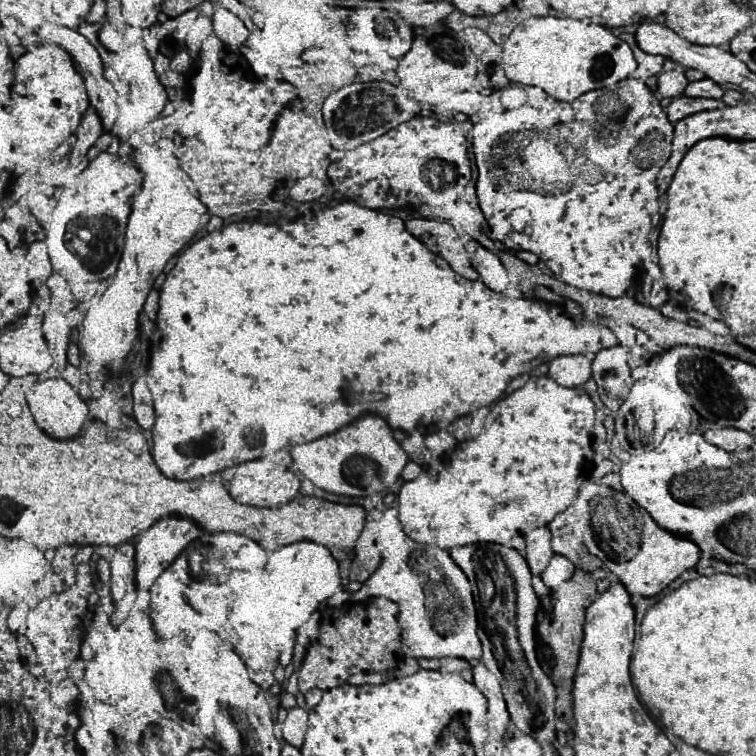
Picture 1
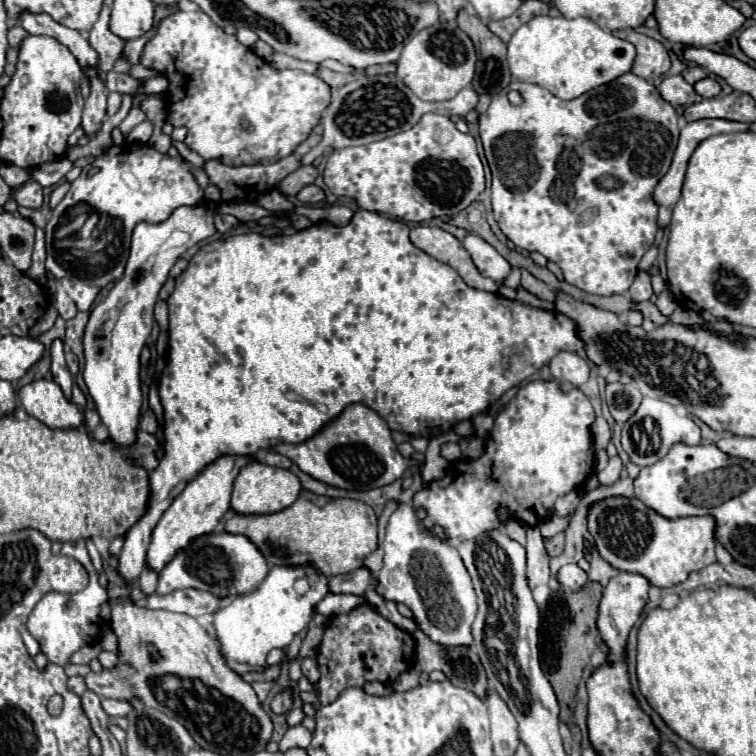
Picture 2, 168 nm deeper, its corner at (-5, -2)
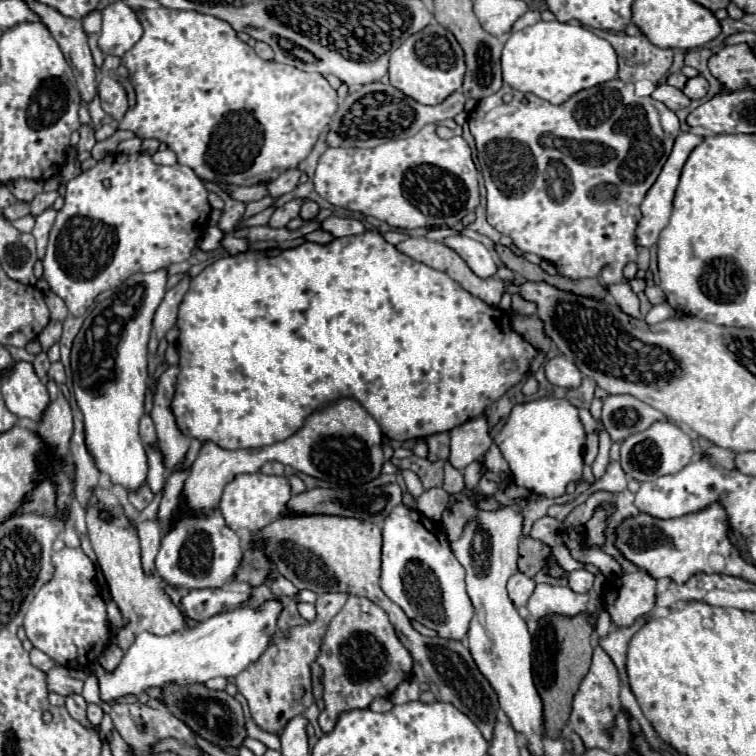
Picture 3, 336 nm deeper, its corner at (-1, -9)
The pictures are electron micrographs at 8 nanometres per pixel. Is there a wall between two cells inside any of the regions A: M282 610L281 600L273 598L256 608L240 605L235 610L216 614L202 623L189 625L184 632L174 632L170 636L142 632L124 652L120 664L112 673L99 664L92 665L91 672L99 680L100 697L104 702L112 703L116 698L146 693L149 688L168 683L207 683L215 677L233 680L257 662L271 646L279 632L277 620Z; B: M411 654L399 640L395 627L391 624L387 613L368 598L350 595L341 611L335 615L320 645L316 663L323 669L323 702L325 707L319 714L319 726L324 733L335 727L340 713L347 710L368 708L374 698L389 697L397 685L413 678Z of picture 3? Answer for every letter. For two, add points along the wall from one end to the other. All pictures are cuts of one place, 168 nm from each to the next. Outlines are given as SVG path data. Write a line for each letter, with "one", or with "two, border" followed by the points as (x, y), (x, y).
A: one
B: one

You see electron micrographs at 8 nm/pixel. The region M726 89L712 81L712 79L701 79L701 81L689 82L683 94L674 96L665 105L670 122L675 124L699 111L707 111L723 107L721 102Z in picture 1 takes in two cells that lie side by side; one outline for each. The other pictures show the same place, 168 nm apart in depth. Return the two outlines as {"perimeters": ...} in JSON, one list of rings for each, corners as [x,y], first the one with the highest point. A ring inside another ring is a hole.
{"perimeters":[[[[701,79],[701,81],[689,82],[688,86],[685,87],[683,92],[686,97],[690,98],[705,98],[705,99],[716,99],[722,100],[726,89],[712,81],[712,79]]],[[[684,94],[674,96],[668,103],[670,103],[670,105],[666,103],[664,108],[668,113],[670,122],[673,124],[680,121],[680,119],[684,119],[684,117],[688,117],[688,115],[699,113],[699,111],[707,111],[723,107],[721,100],[690,98],[686,97]]]]}

